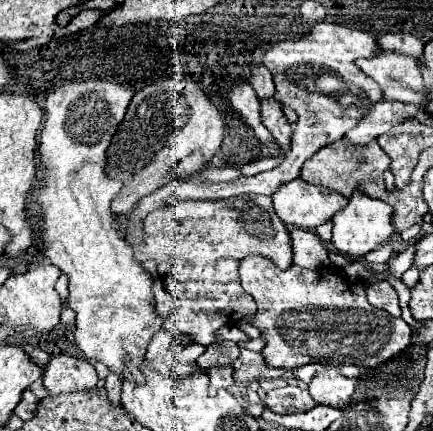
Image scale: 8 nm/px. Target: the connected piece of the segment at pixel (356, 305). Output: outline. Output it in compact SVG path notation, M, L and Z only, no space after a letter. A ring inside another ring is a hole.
M248 256L240 262L238 272L242 288L254 296L258 304L252 324L266 340L262 356L272 368L292 370L310 362L376 368L410 346L410 326L402 318L394 318L388 312L370 306L362 282L342 276L338 268L306 270L290 266L288 270L278 270L268 258ZM324 306L334 308L320 312L318 308Z

